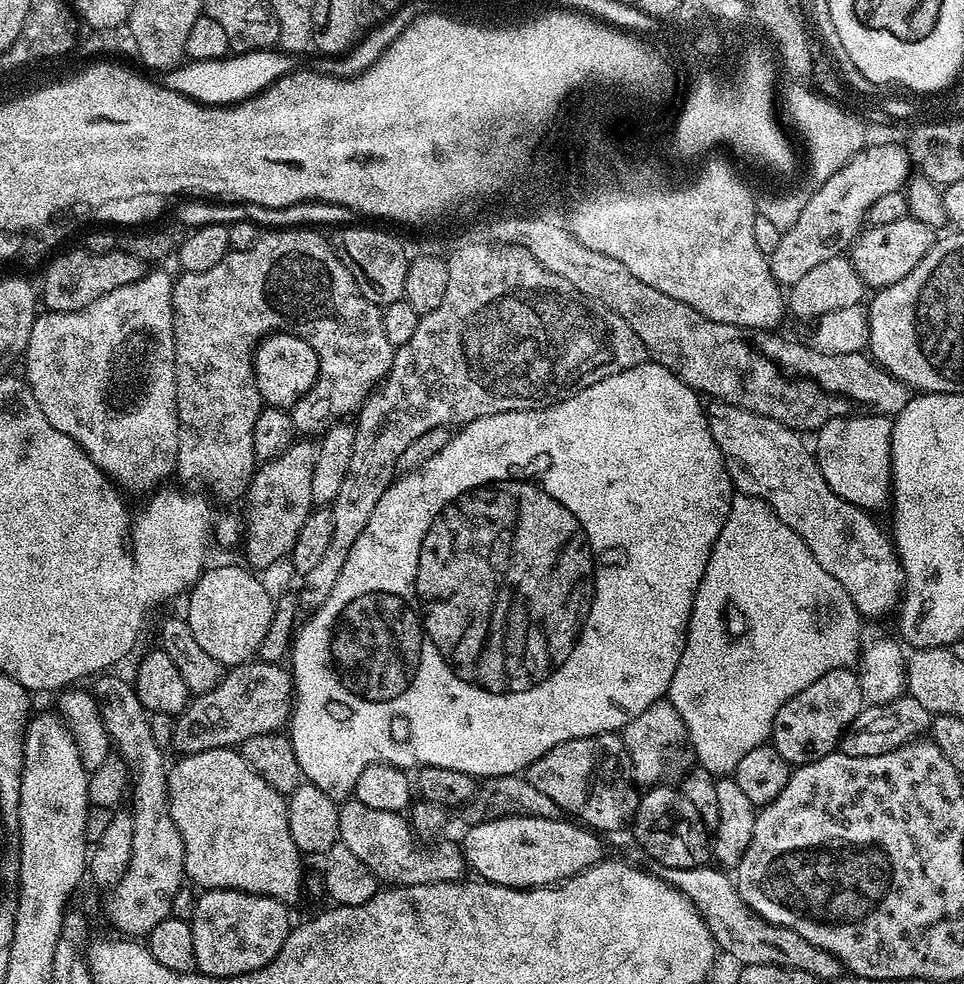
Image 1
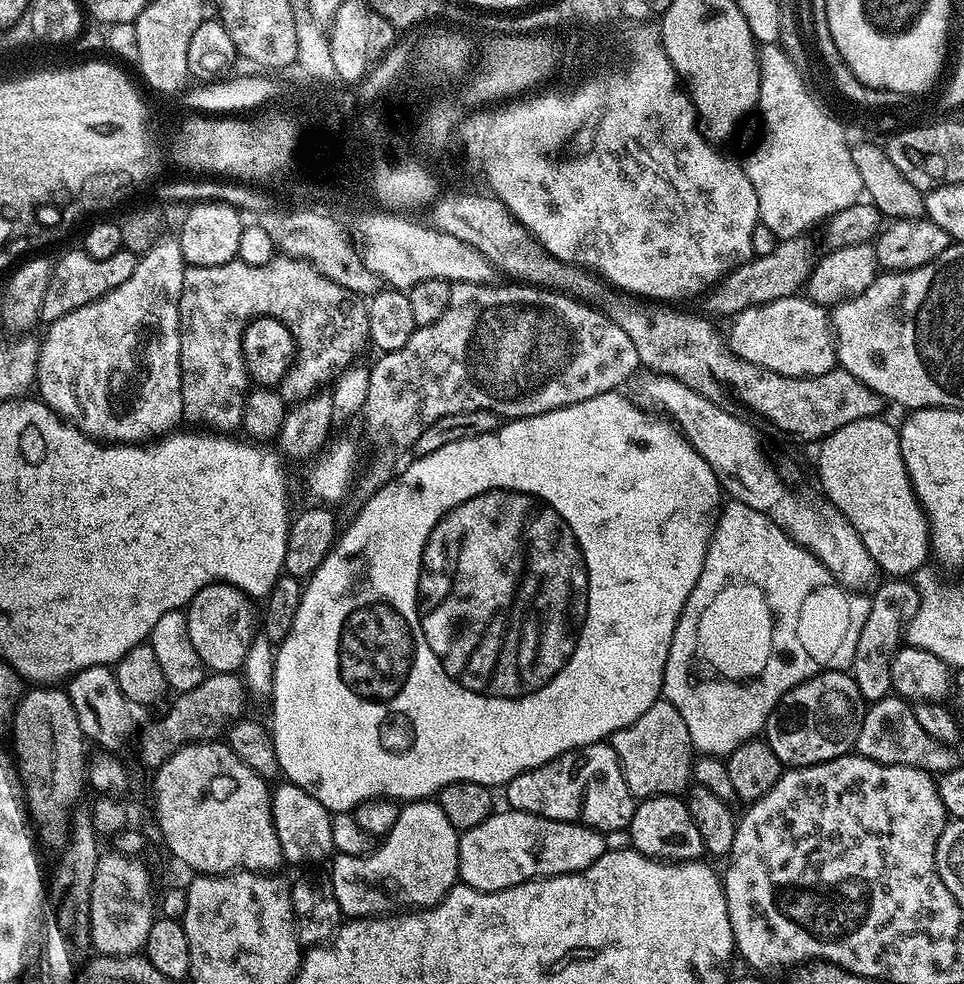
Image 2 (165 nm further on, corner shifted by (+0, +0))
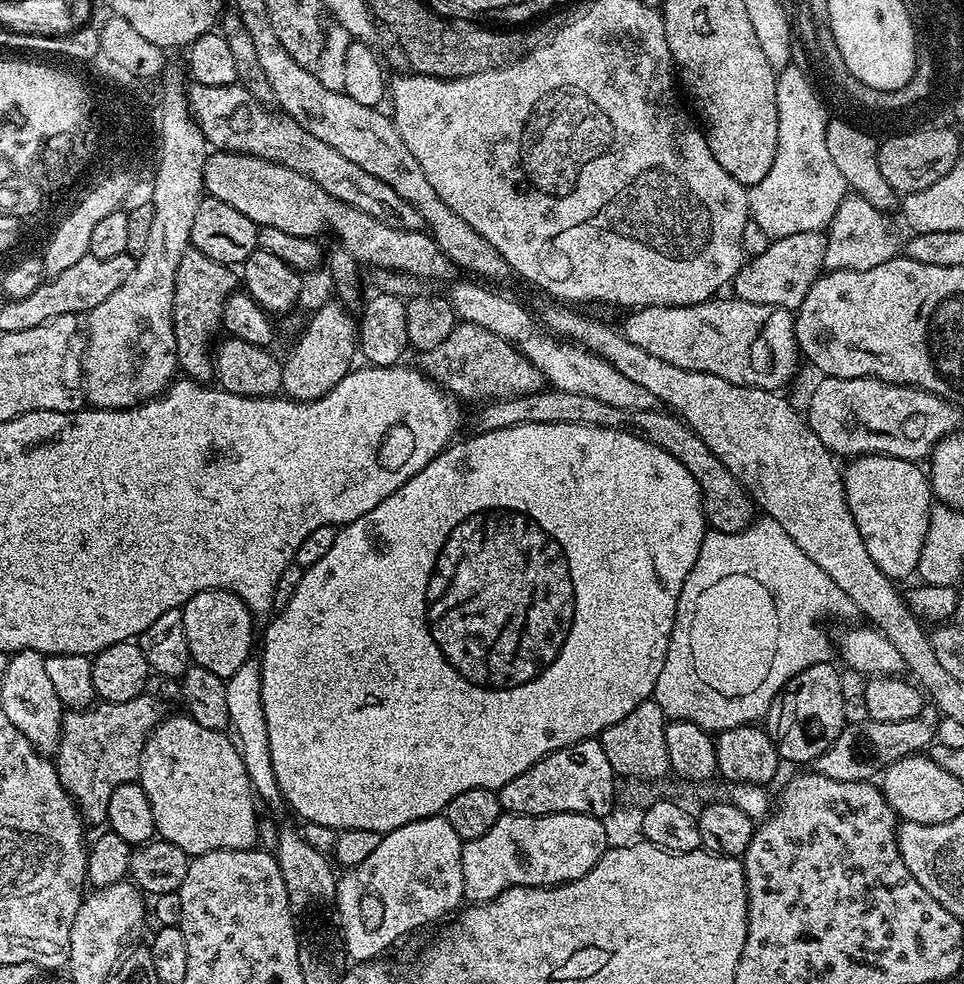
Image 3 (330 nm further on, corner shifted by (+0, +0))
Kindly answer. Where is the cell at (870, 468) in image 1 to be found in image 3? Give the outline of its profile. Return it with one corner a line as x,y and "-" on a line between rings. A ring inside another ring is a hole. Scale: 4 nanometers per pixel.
886,455
855,457
842,474
847,505
870,558
893,580
916,572
934,507
929,475
915,461

